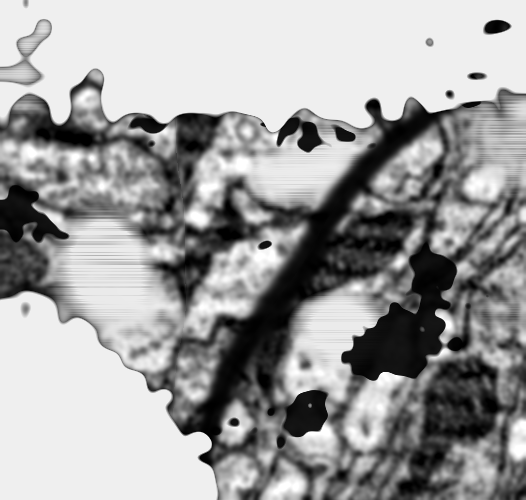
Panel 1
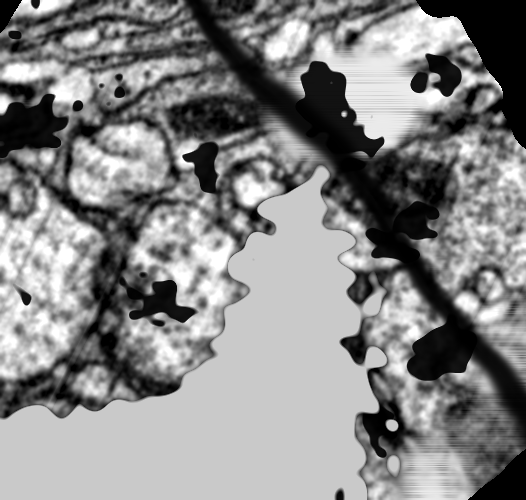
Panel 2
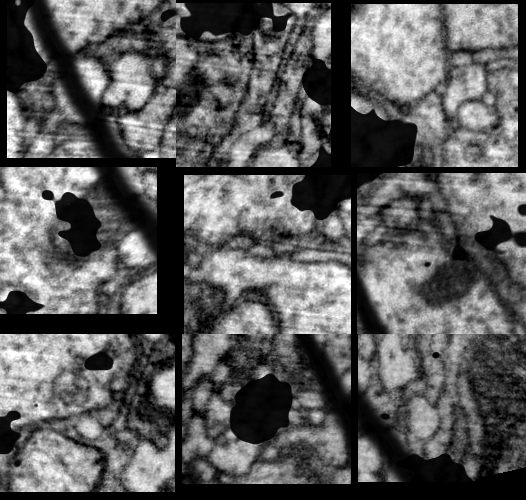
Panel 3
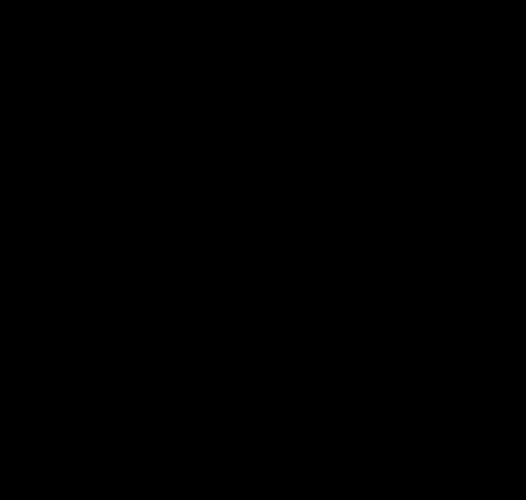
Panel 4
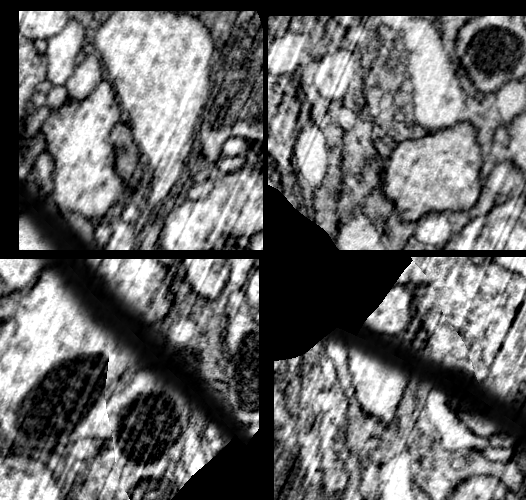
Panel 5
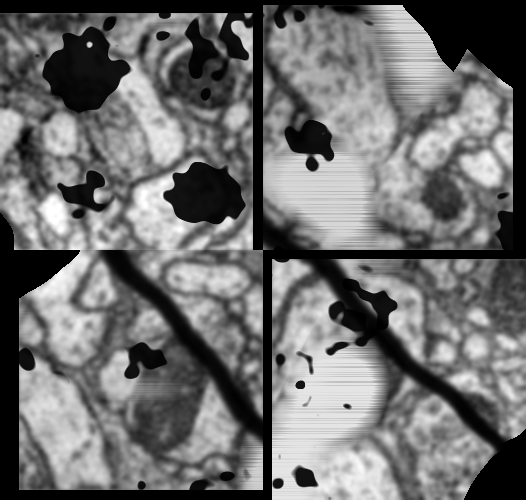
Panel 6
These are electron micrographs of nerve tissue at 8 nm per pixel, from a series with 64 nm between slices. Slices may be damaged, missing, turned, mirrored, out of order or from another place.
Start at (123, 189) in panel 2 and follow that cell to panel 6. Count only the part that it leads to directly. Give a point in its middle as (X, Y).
(165, 210)

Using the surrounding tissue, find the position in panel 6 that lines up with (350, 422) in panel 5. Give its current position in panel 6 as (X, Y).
(55, 479)

